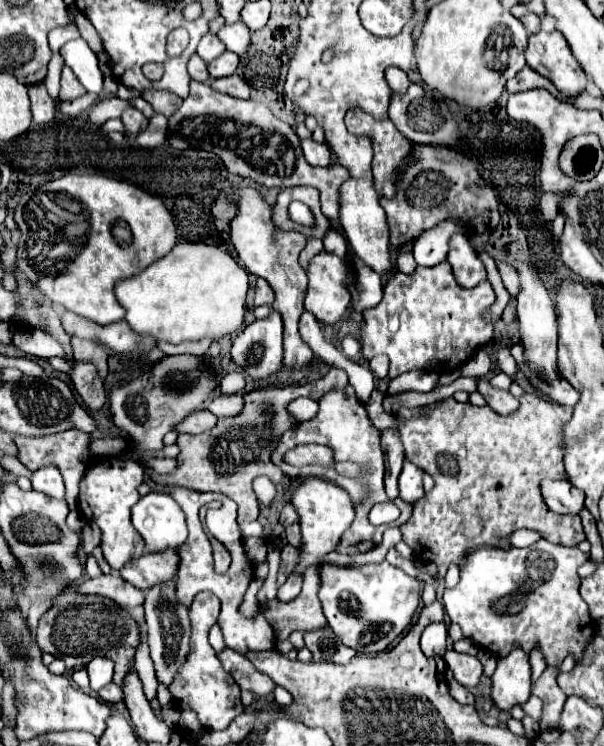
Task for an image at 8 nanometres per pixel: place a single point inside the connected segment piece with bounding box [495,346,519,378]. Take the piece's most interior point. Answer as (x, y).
(504, 360)

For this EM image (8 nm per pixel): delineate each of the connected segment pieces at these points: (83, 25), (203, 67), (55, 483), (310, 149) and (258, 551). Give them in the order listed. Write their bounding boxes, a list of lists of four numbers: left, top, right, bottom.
[[75,14,103,54],[187,54,209,82],[33,466,65,498],[301,138,331,166],[245,538,267,562]]

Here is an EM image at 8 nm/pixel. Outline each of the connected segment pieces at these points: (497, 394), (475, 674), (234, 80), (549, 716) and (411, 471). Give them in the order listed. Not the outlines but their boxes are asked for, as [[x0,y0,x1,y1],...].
[[479,378,519,416],[447,654,483,690],[211,74,251,98],[531,666,567,730],[399,460,425,504]]

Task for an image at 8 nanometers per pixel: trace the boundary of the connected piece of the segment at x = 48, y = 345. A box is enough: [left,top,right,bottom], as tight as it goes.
[13,330,63,358]

